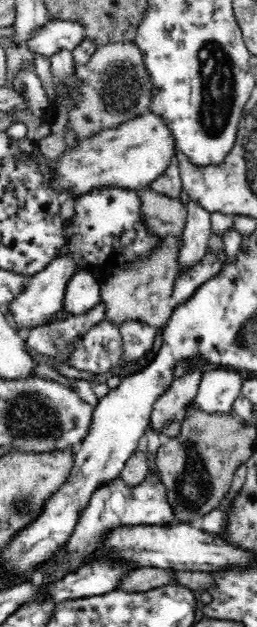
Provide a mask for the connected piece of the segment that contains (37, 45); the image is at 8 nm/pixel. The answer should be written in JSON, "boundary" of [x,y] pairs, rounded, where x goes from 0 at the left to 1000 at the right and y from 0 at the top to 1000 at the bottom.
{"boundary":[[[195,32],[105,62],[105,75],[132,88],[195,94],[230,80],[280,83],[327,61],[323,41],[307,37]]]}

